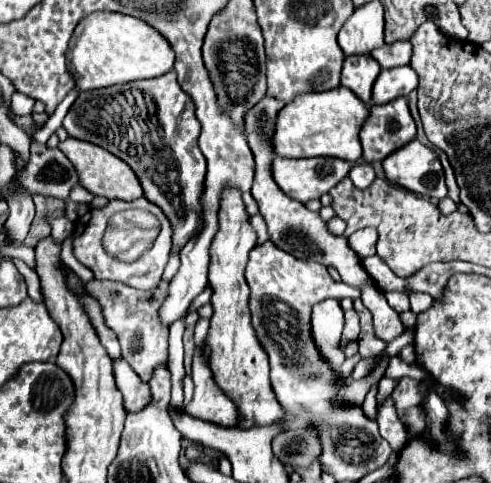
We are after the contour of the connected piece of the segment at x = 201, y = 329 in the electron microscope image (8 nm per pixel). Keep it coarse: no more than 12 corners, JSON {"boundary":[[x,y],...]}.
{"boundary":[[210,319],[195,325],[195,347],[203,347]]}

